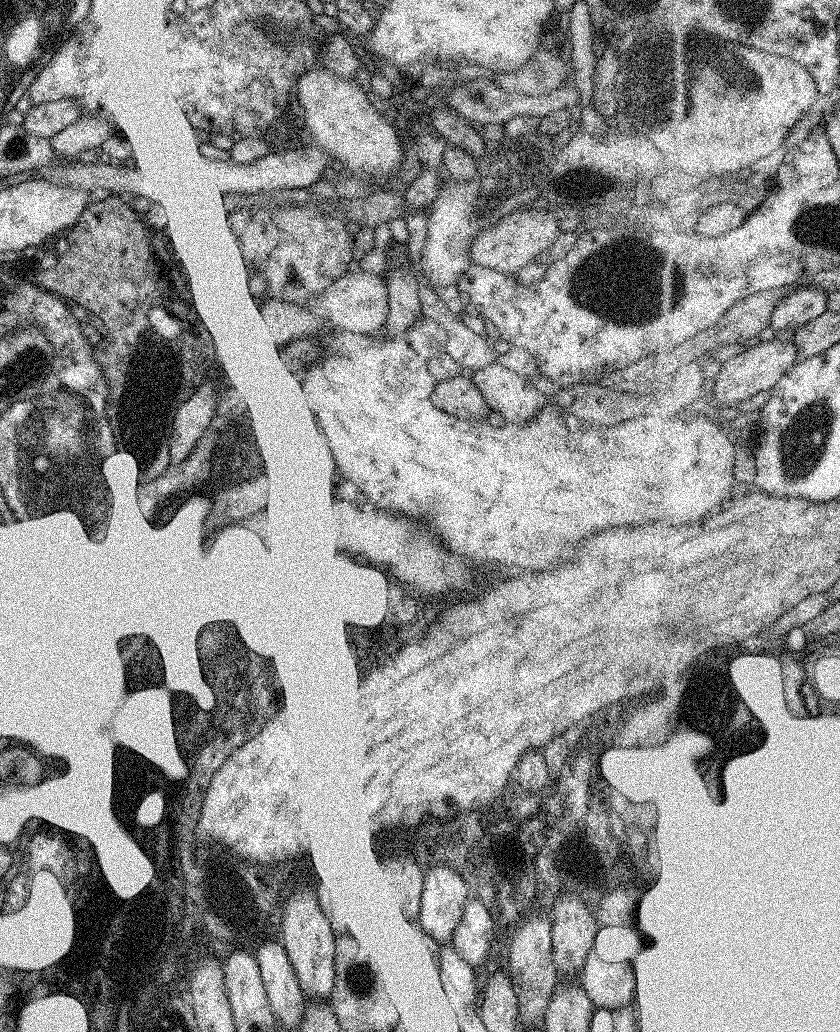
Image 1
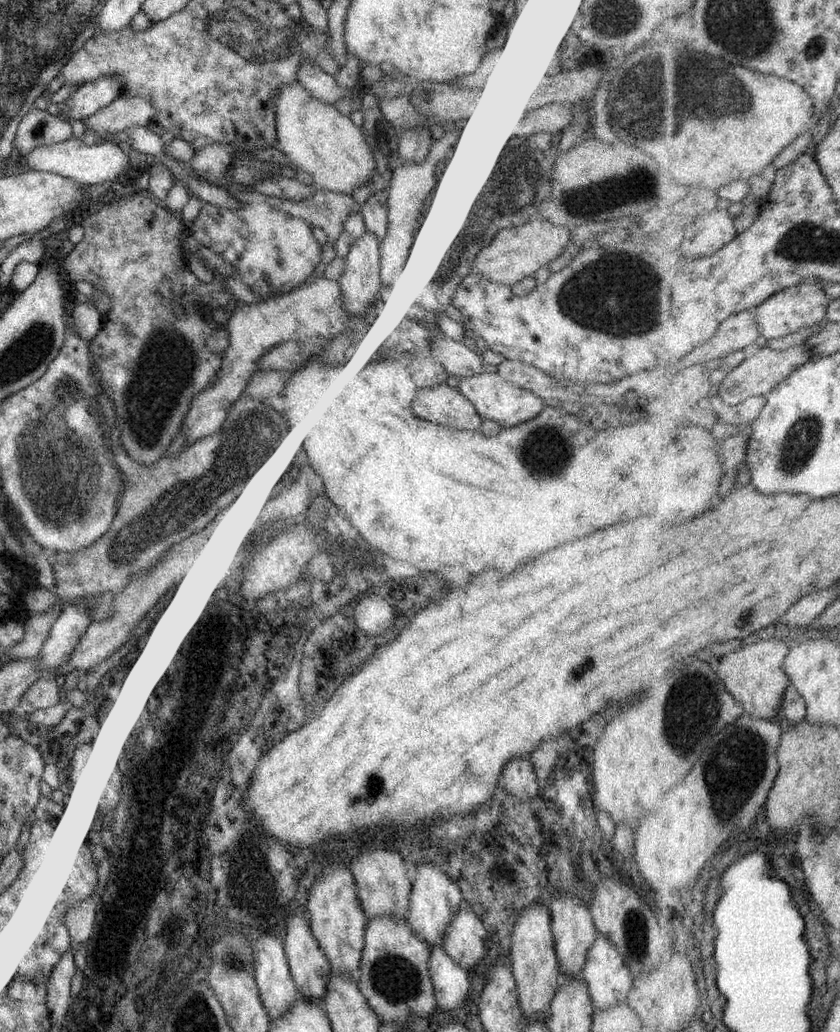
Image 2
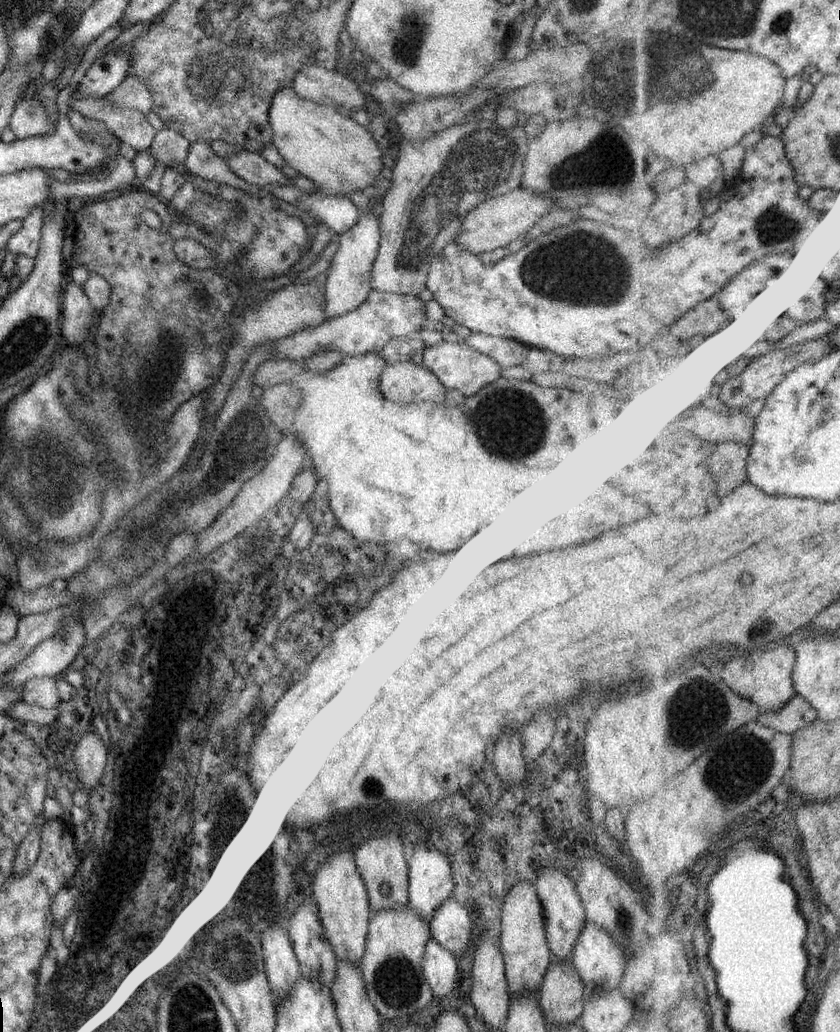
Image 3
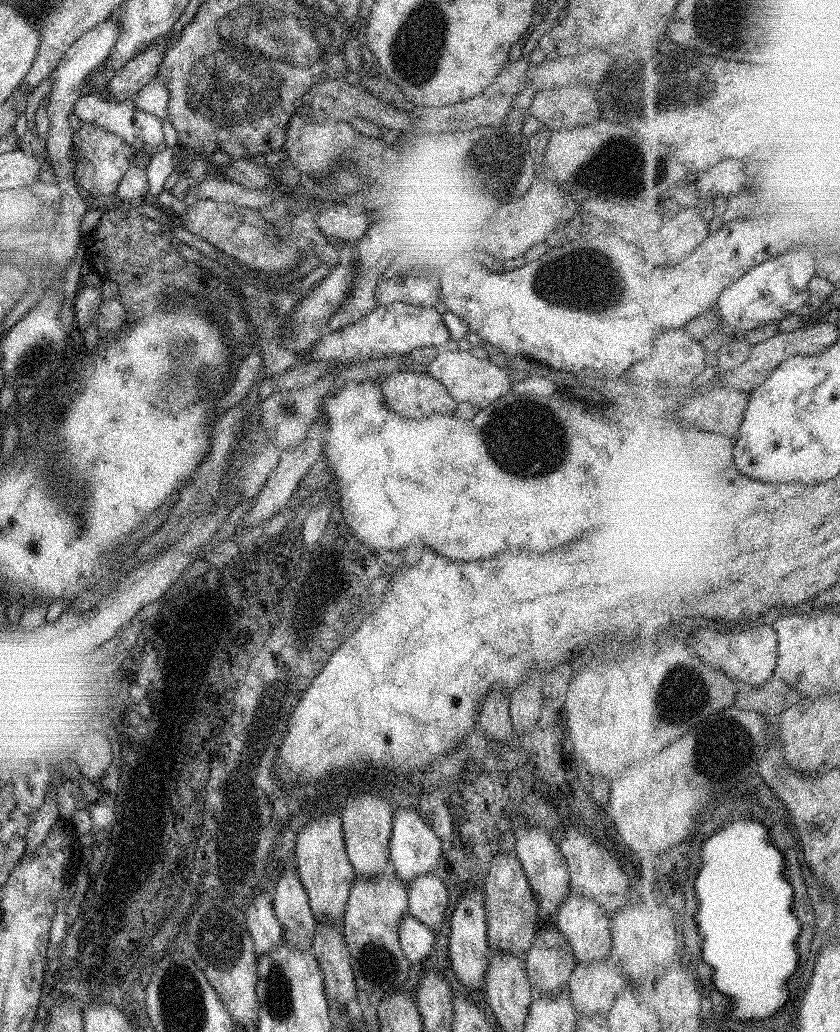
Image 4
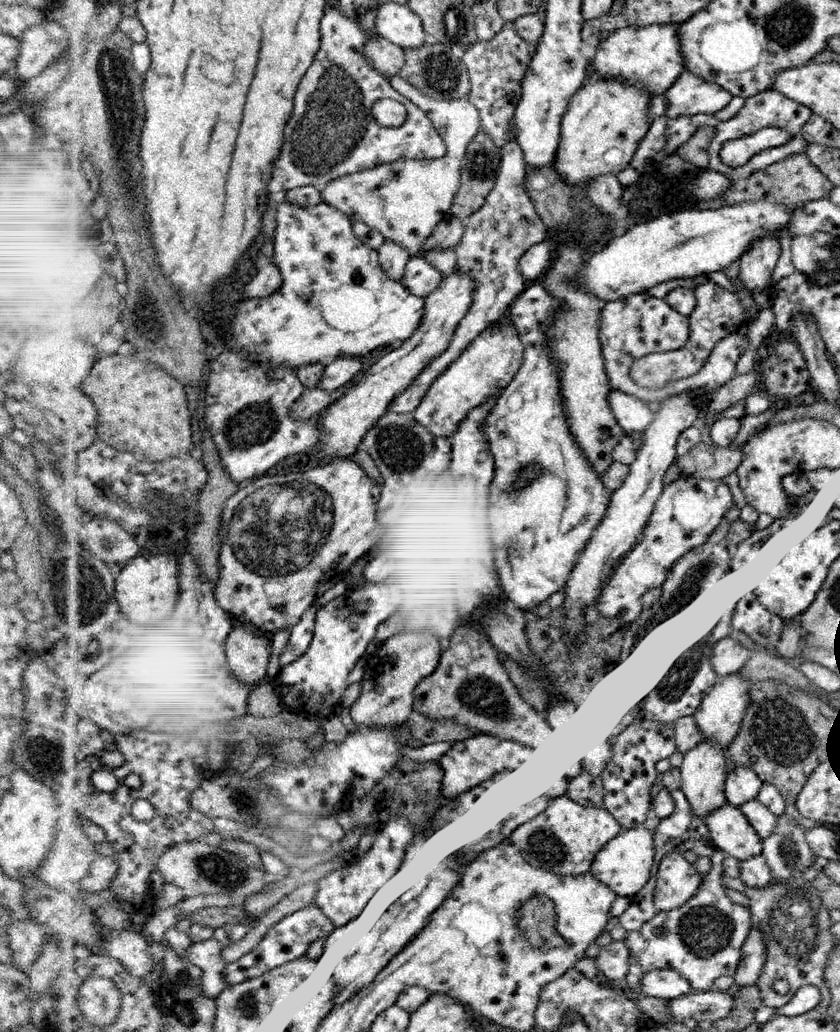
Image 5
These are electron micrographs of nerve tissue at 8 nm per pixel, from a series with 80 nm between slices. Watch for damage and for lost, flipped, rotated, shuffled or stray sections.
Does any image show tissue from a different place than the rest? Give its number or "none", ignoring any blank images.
5

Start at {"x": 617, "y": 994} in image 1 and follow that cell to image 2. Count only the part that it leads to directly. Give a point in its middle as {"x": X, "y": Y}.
{"x": 604, "y": 971}

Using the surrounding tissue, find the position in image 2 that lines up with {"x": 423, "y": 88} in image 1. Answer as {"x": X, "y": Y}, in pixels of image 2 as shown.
{"x": 381, "y": 89}

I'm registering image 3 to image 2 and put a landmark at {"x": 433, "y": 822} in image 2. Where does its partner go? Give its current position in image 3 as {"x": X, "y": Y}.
{"x": 428, "y": 824}

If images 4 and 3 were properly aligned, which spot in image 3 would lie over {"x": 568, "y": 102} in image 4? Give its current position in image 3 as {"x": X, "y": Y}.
{"x": 561, "y": 95}

